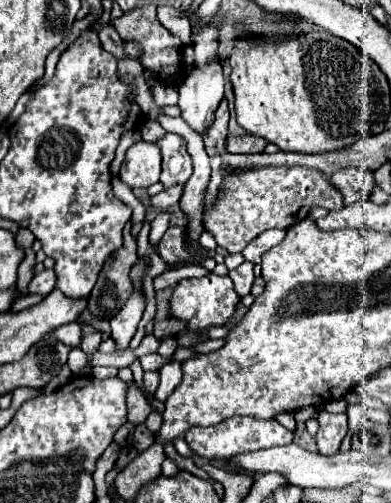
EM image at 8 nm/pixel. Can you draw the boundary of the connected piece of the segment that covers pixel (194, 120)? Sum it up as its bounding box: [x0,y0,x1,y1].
[179,54,223,134]

